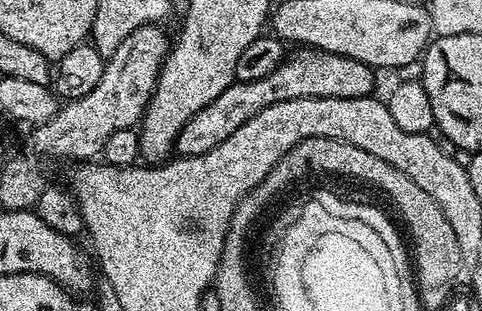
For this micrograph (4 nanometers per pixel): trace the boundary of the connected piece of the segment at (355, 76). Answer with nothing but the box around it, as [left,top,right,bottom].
[174,45,376,156]

